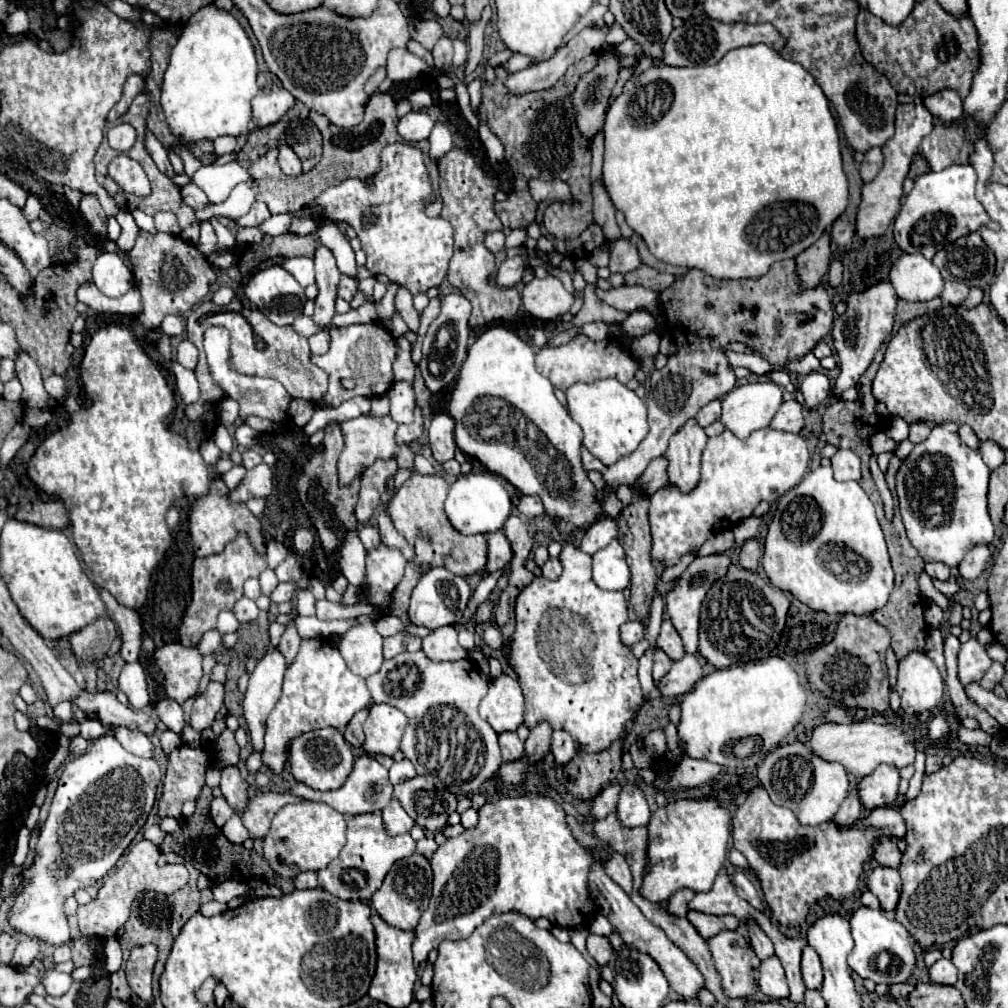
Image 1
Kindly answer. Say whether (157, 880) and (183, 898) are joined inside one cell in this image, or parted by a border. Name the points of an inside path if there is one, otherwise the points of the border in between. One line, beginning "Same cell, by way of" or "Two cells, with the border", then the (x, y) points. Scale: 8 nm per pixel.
Two cells, with the border (136, 898), (137, 894), (141, 892), (152, 891), (162, 895), (176, 893), (178, 889), (184, 887), (189, 881), (189, 871), (186, 867)

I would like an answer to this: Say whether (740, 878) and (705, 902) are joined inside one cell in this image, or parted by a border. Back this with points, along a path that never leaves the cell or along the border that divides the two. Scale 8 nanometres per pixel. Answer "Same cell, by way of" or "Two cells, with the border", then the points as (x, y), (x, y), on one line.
Two cells, with the border (732, 871), (731, 876), (734, 887), (736, 887), (736, 893), (761, 914)

